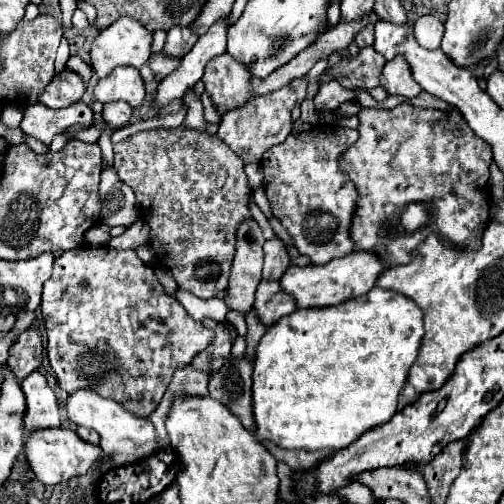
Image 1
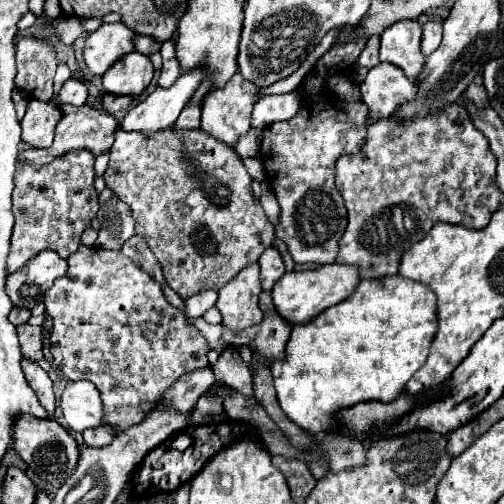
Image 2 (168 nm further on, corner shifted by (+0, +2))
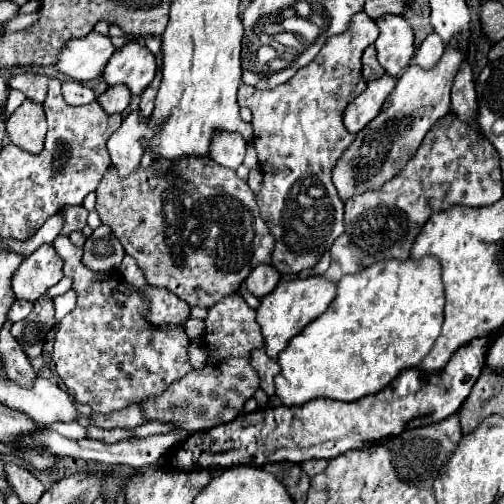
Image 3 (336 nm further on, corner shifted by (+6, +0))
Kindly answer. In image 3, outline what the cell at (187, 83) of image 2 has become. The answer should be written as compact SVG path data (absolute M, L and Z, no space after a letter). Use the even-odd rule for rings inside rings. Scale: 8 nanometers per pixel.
M133 111L121 127L107 141L107 151L111 155L111 167L117 169L119 177L129 177L143 157L143 141L149 137L149 119L141 121L139 111Z

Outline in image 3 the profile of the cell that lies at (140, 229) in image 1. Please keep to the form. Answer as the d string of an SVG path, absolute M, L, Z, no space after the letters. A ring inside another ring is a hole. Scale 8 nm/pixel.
M127 255L127 257L123 259L123 263L121 263L119 271L121 271L123 279L125 279L127 283L131 283L133 287L143 289L143 287L147 285L147 281L145 281L145 277L143 277L143 273L141 273L141 269L137 267L137 263L135 263L135 259L133 259L133 257L129 257L129 255Z

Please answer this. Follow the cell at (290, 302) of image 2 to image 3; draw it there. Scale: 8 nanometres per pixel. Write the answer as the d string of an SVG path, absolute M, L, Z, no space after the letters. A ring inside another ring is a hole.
M319 275L319 277L299 277L293 281L283 281L269 295L265 295L257 309L257 323L261 325L261 333L265 339L265 353L271 359L277 359L277 353L289 343L291 337L299 335L307 323L325 313L325 309L335 297L335 291L337 285L325 281Z

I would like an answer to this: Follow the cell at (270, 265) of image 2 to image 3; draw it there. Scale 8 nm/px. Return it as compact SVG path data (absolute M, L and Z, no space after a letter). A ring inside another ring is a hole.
M259 265L245 279L245 285L247 285L249 293L253 293L257 299L261 299L263 295L271 293L277 287L279 279L281 279L281 275L271 265Z

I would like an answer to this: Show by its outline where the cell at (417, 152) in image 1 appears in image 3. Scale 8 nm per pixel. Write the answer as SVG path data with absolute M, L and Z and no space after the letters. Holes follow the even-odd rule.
M447 115L425 135L401 175L387 181L379 191L351 197L345 203L345 233L333 243L331 267L323 277L337 283L343 275L357 273L381 259L407 259L409 253L387 251L393 249L395 241L411 251L415 237L433 213L453 205L483 207L501 197L503 183L497 151L469 123L461 121L457 115ZM375 247L379 247L381 253L375 253Z

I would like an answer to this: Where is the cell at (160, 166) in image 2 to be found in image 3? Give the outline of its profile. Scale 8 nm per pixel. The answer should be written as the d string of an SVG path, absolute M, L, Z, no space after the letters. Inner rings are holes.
M189 157L189 161L173 165L169 175L153 173L153 169L137 169L125 181L121 181L113 169L107 169L97 189L95 209L101 223L111 227L125 253L137 261L137 267L143 271L147 283L175 291L191 307L211 307L221 301L221 297L235 293L257 265L271 261L275 245L273 237L267 233L269 229L265 221L257 213L255 195L247 181L239 179L235 171L221 169L221 165L217 165L211 157Z

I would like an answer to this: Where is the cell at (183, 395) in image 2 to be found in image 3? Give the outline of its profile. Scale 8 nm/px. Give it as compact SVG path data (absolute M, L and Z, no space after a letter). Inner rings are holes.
M129 405L117 413L111 415L101 415L101 413L91 413L91 417L79 415L75 419L83 427L103 427L103 429L135 429L137 425L143 425L145 419L141 419L141 407L139 405Z

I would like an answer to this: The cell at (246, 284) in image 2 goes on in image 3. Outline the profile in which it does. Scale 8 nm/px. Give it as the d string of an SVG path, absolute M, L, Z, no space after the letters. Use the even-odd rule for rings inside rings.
M233 293L209 309L205 317L203 345L207 361L203 369L193 369L185 377L173 381L161 395L147 397L139 403L147 421L161 421L185 431L205 431L221 423L233 421L247 399L259 389L259 375L251 367L251 353L263 347L261 327L255 321L255 311L243 301L239 293Z

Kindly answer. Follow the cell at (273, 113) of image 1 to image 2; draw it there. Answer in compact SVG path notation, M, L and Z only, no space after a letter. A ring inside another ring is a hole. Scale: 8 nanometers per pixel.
M263 127L249 129L249 133L241 135L239 141L235 143L235 151L241 157L257 157L261 149L261 137L263 137Z

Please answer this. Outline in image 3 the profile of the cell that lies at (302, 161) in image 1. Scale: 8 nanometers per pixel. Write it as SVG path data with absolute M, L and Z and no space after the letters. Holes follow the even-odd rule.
M363 11L355 13L347 25L347 31L329 37L321 53L309 65L305 65L305 69L299 69L299 73L295 73L285 85L267 91L259 91L247 85L241 85L239 89L239 105L249 107L253 113L255 147L263 171L261 191L255 197L259 197L257 203L261 217L269 227L269 233L275 237L271 265L279 273L297 275L303 269L313 269L321 255L329 251L333 241L343 233L343 203L337 197L337 189L331 181L331 169L341 153L349 147L349 141L353 141L353 135L343 125L343 111L367 87L367 81L361 73L361 55L369 45L375 43L377 35L379 29L375 21L369 19Z

